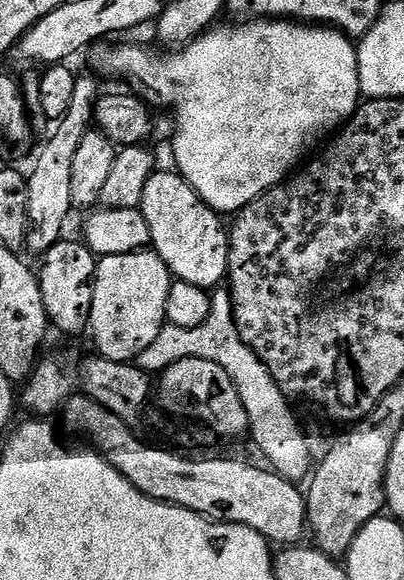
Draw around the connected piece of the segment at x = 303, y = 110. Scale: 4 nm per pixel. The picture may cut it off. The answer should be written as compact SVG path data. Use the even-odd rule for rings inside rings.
M258 19L255 21L247 21L244 23L231 23L233 25L225 27L223 29L217 29L218 27L210 28L208 31L201 34L200 37L196 37L195 40L190 41L188 45L178 48L176 51L165 51L165 54L160 57L157 53L152 53L149 49L144 49L141 45L109 45L113 43L105 43L100 46L101 50L93 57L93 65L102 73L105 77L122 77L126 81L128 88L132 90L136 96L140 97L146 105L150 107L156 107L158 105L161 109L170 109L173 112L173 121L177 124L177 130L173 133L173 161L175 164L176 172L180 173L186 183L196 191L203 198L204 201L211 206L219 215L236 215L243 207L247 207L247 203L251 203L259 195L263 195L271 187L282 184L302 164L301 156L316 143L320 137L328 138L334 131L340 130L344 126L345 122L357 112L359 108L359 102L362 100L361 88L359 87L359 67L357 66L357 45L354 44L350 38L346 37L344 33L332 28L322 27L312 23L298 23L292 19Z

